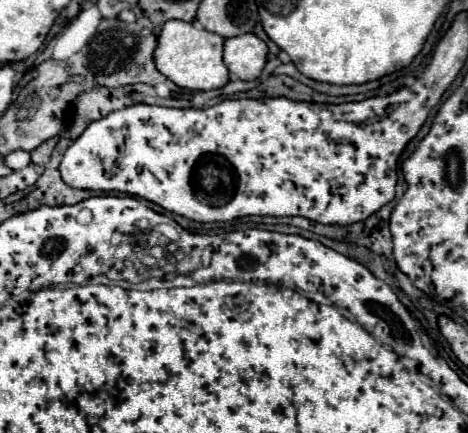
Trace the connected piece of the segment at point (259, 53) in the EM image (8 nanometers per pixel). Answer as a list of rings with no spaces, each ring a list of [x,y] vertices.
[[[242,34],[224,42],[224,64],[240,80],[256,80],[266,64],[268,46],[256,34]]]

